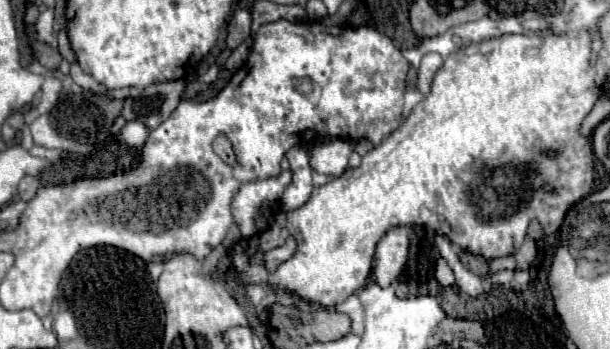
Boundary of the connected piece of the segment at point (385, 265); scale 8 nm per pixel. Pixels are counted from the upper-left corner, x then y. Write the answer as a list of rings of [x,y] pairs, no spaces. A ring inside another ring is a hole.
[[[394,227],[376,245],[372,277],[380,287],[388,287],[408,261],[408,231],[406,227]]]

